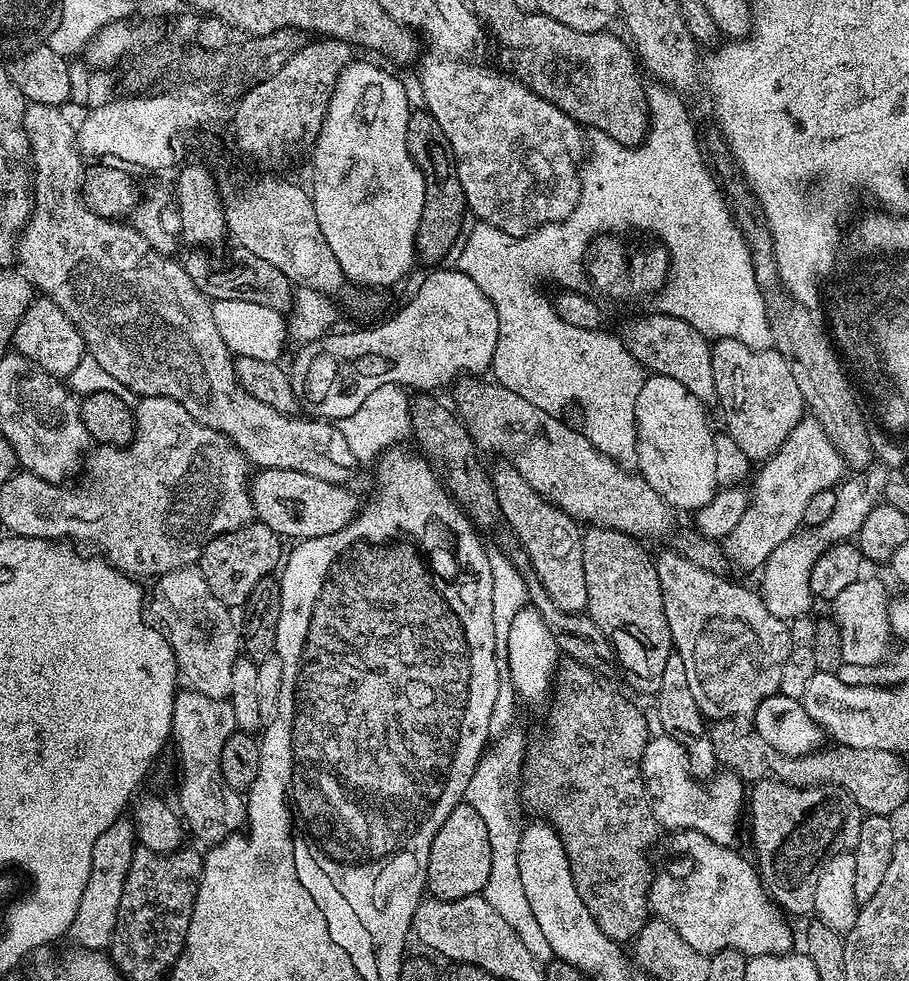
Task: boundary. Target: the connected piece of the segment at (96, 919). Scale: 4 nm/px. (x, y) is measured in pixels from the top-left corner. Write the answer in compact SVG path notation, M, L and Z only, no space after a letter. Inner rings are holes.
M121 818L111 824L94 842L94 854L90 854L90 878L86 878L86 890L82 890L82 902L78 902L78 914L70 929L72 940L84 950L104 950L111 945L112 931L118 922L118 910L122 902L122 890L126 886L126 874L130 870L132 853L137 847L136 830L131 819Z

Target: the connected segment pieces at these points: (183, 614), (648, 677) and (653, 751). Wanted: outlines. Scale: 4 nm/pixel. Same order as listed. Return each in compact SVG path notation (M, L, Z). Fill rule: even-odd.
M189 566L166 572L155 584L156 593L150 596L150 600L156 603L156 616L160 619L158 624L174 650L179 675L188 679L187 687L191 691L206 694L206 698L229 699L234 682L234 666L242 656L242 636L238 624L232 621L233 613L222 602L218 602L214 594L210 594L210 586L206 586L206 578L202 578L199 567Z
M595 526L589 527L582 536L582 566L586 570L586 598L588 599L588 606L586 615L589 620L592 620L597 626L598 630L604 632L604 637L608 639L609 644L612 645L615 663L620 663L626 671L629 672L628 684L636 692L649 692L655 694L659 692L662 686L662 674L666 670L666 662L670 658L670 654L674 650L672 643L672 635L670 634L670 626L666 622L666 610L664 609L664 595L662 594L662 586L658 582L658 570L656 569L655 559L643 548L641 541L634 536L628 536L625 532L619 532L613 528L598 528Z
M667 734L653 735L648 741L642 754L640 773L644 776L644 786L648 790L648 798L652 806L652 814L656 817L657 825L668 827L668 830L683 830L706 834L719 844L735 845L736 827L740 824L740 811L746 808L746 784L734 772L727 770L713 775L703 788L701 781L690 771L688 752L681 744Z

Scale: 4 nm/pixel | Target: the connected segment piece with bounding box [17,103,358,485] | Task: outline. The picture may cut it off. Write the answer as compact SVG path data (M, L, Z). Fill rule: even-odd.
M29 103L24 109L24 129L28 131L30 164L34 169L34 203L32 217L17 245L19 267L74 322L84 338L87 355L96 358L111 377L137 397L174 398L199 424L229 436L232 445L257 469L298 470L331 484L347 485L358 461L337 425L300 414L287 416L251 396L236 381L234 356L214 324L213 301L194 286L183 263L153 248L131 223L99 216L87 208L82 195L86 164L76 142L74 124L64 117L64 111L55 104Z

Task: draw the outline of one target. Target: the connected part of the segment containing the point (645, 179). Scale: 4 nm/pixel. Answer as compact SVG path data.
M659 82L649 83L646 91L650 123L644 143L622 150L616 141L593 135L590 151L580 169L580 201L565 220L543 224L526 236L511 236L493 225L473 223L472 233L470 228L463 237L464 249L458 263L459 271L478 282L478 288L490 298L498 314L498 346L494 346L491 375L506 386L506 390L522 394L526 402L534 402L534 406L553 414L563 413L567 404L577 400L584 411L582 431L589 442L625 466L636 464L636 403L638 390L642 390L646 379L646 369L631 356L619 335L572 326L559 316L555 303L540 293L543 280L564 284L560 286L568 290L585 282L586 257L590 245L597 239L596 232L641 228L664 239L662 244L667 249L671 268L664 287L658 292L661 313L684 319L709 338L737 340L751 348L773 347L768 305L764 303L764 292L756 278L756 265L750 259L749 241L740 237L740 228L704 161L704 152L696 141L696 128L680 97L683 95Z

